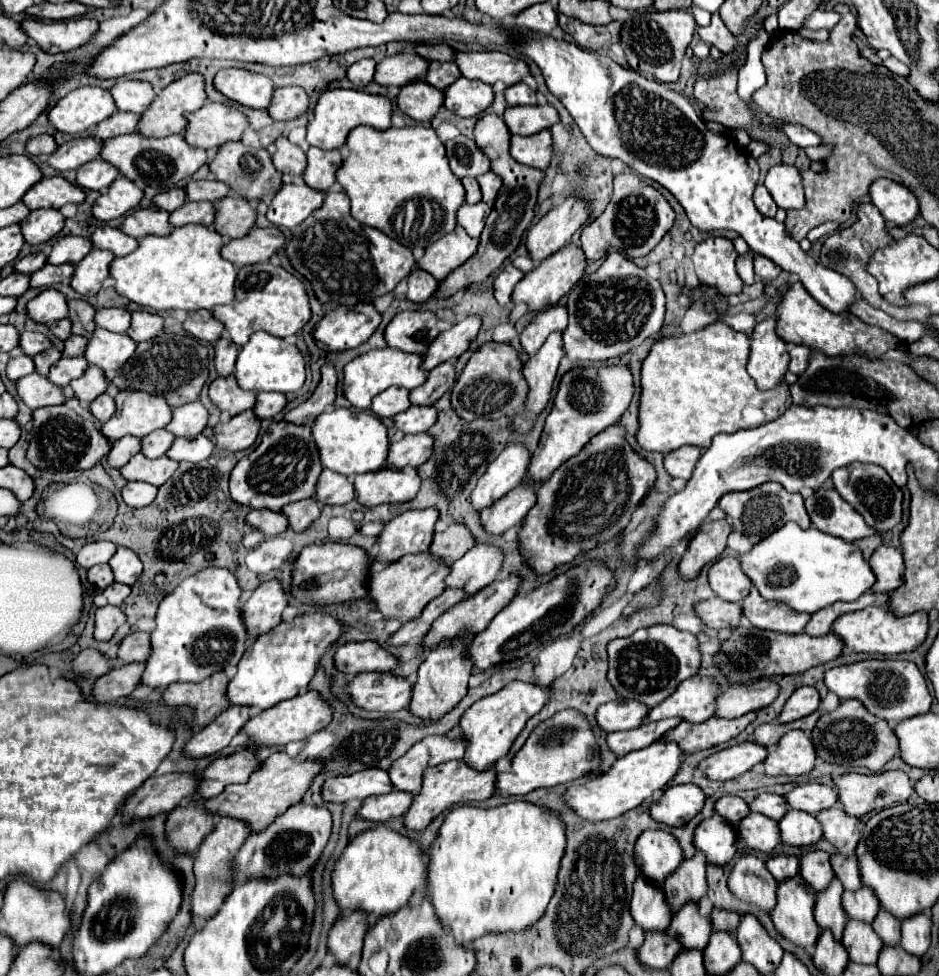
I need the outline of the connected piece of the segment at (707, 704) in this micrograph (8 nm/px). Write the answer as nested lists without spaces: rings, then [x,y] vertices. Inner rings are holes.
[[[696,675],[680,683],[672,697],[664,699],[660,705],[650,709],[648,721],[660,721],[680,715],[686,721],[702,723],[716,713],[716,697],[720,687],[714,677]]]

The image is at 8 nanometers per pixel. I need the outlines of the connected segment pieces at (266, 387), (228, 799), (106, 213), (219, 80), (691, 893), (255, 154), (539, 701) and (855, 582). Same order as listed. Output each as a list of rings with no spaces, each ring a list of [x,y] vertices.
[[[256,331],[246,345],[242,345],[234,377],[242,389],[252,391],[298,391],[306,379],[306,359],[296,345],[288,345],[284,339],[274,337],[266,331]]]
[[[278,751],[274,755],[270,755],[260,769],[248,779],[248,783],[242,785],[228,785],[220,797],[208,799],[206,807],[212,813],[218,815],[228,815],[234,819],[242,819],[250,825],[252,833],[258,833],[260,829],[266,829],[268,823],[284,809],[288,809],[294,803],[300,803],[304,793],[308,791],[308,787],[312,785],[314,777],[318,773],[324,771],[324,763],[316,761],[316,759],[302,759],[296,761],[294,757],[290,757],[286,751]]]
[[[122,175],[96,199],[92,207],[92,215],[100,221],[116,219],[126,211],[134,209],[142,197],[144,197],[144,191],[134,181]]]
[[[238,67],[218,71],[214,77],[214,87],[228,99],[252,109],[268,109],[274,93],[274,83],[270,77]]]
[[[696,851],[694,857],[684,859],[680,867],[666,877],[664,893],[668,897],[668,903],[672,905],[672,911],[680,911],[688,901],[700,901],[706,895],[706,867],[706,855],[702,851]]]
[[[228,141],[218,147],[216,157],[210,161],[210,171],[218,181],[230,185],[230,189],[248,199],[260,199],[264,195],[274,195],[282,185],[282,173],[272,165],[272,157],[266,149],[254,149],[242,141]]]
[[[510,681],[504,689],[500,689],[494,695],[482,697],[476,701],[460,719],[460,727],[464,731],[464,737],[468,739],[468,749],[464,755],[464,761],[472,765],[474,769],[486,769],[488,765],[496,763],[500,757],[504,757],[520,731],[524,729],[526,721],[534,717],[552,697],[550,685],[538,685],[538,683],[524,683],[524,681]]]
[[[796,523],[784,525],[772,533],[772,537],[754,545],[740,561],[744,573],[758,587],[762,597],[784,601],[794,611],[804,613],[816,613],[836,601],[854,601],[876,583],[870,563],[854,543],[822,533],[814,527],[800,529]]]

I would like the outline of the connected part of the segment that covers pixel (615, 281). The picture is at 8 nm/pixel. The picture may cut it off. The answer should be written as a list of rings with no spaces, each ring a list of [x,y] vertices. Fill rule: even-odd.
[[[610,253],[598,271],[580,279],[568,293],[570,323],[564,331],[566,357],[574,361],[606,361],[656,335],[664,323],[664,291],[660,281],[632,263],[624,253]]]

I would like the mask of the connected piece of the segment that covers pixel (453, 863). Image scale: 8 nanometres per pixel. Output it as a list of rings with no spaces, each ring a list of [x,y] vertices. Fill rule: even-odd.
[[[528,801],[492,809],[460,805],[450,811],[430,851],[428,883],[436,915],[452,925],[460,943],[488,933],[524,931],[546,911],[566,849],[560,813]]]

